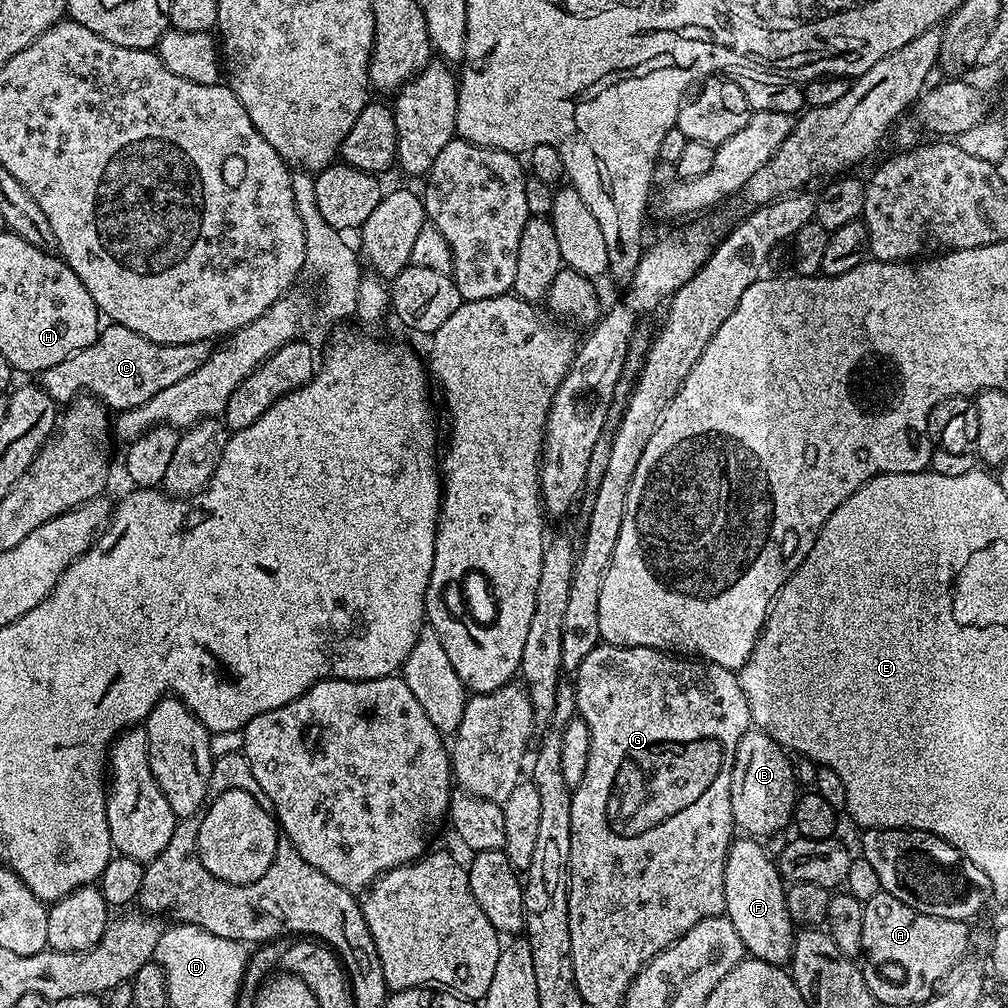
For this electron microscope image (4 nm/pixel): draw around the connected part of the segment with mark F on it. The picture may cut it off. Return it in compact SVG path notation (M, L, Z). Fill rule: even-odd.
M756 838L733 839L726 858L724 915L730 922L734 922L734 930L738 930L738 938L742 938L744 951L749 957L764 960L767 964L784 966L791 961L792 941L794 939L794 925L786 910L786 881L780 874L777 861L773 857L771 860L767 850L760 844L763 843Z

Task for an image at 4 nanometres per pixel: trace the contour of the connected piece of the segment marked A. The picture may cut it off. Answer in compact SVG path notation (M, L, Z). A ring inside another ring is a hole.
M881 890L878 894L874 894L874 898L864 901L864 917L862 918L862 952L866 957L869 956L876 964L897 964L898 967L904 971L904 976L908 980L904 980L901 984L891 984L888 980L880 980L877 984L871 985L872 994L876 997L877 1001L881 1005L884 1004L912 1004L915 1005L917 1002L922 1000L928 1000L934 995L934 989L936 983L963 958L968 952L968 927L969 925L962 920L947 920L946 918L938 918L937 916L931 916L930 914L922 914L918 910L914 910L910 906L906 906L906 902L898 902L898 898L894 898L889 892Z

